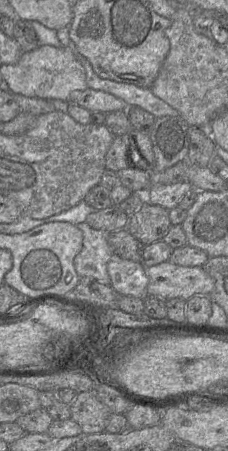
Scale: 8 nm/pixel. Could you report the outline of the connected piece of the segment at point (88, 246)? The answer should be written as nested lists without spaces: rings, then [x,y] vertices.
[[[85,221],[76,225],[83,233],[83,246],[74,259],[74,267],[79,277],[90,277],[99,283],[111,286],[107,264],[113,256],[108,243],[108,234],[96,230]]]

